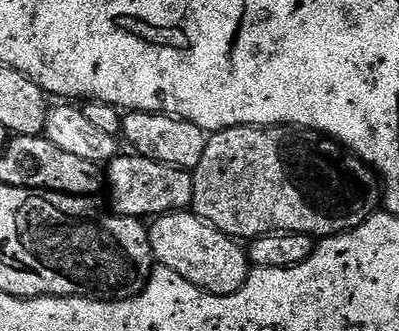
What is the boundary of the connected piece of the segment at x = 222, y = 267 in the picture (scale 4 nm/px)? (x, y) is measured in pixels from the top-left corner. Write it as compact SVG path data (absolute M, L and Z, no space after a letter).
M175 211L164 213L149 222L152 255L158 265L176 271L176 275L188 279L197 289L217 297L232 295L244 287L250 270L250 258L247 250L242 249L237 240L222 233L210 225L203 217L193 211Z

